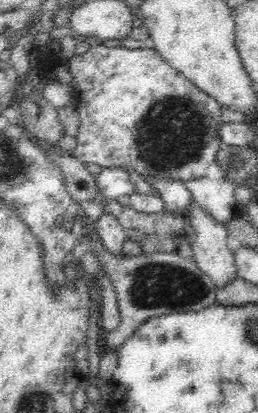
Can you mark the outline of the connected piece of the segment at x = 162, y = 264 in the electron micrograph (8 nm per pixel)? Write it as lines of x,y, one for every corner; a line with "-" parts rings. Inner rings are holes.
99,237
93,241
93,244
94,255
110,275
120,307
120,323
113,331
106,334
105,350
117,351
125,339
128,339
149,317
183,311
200,311
210,305
218,304
217,285
193,259
182,258
174,252
120,257
106,252

